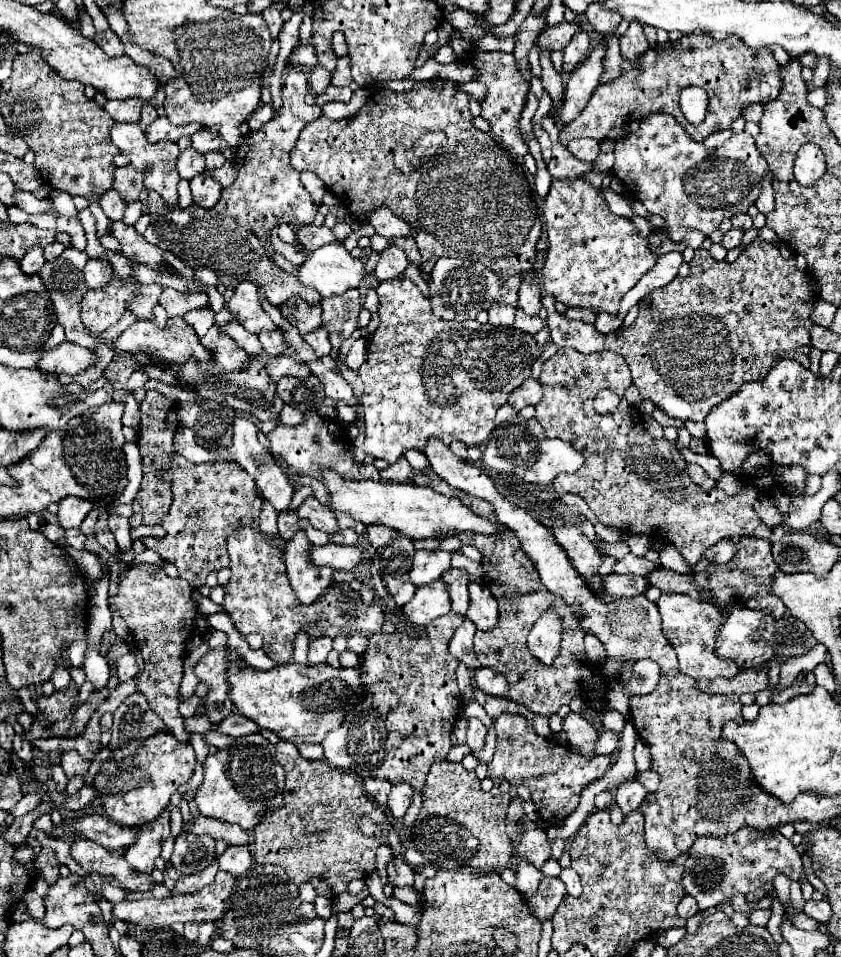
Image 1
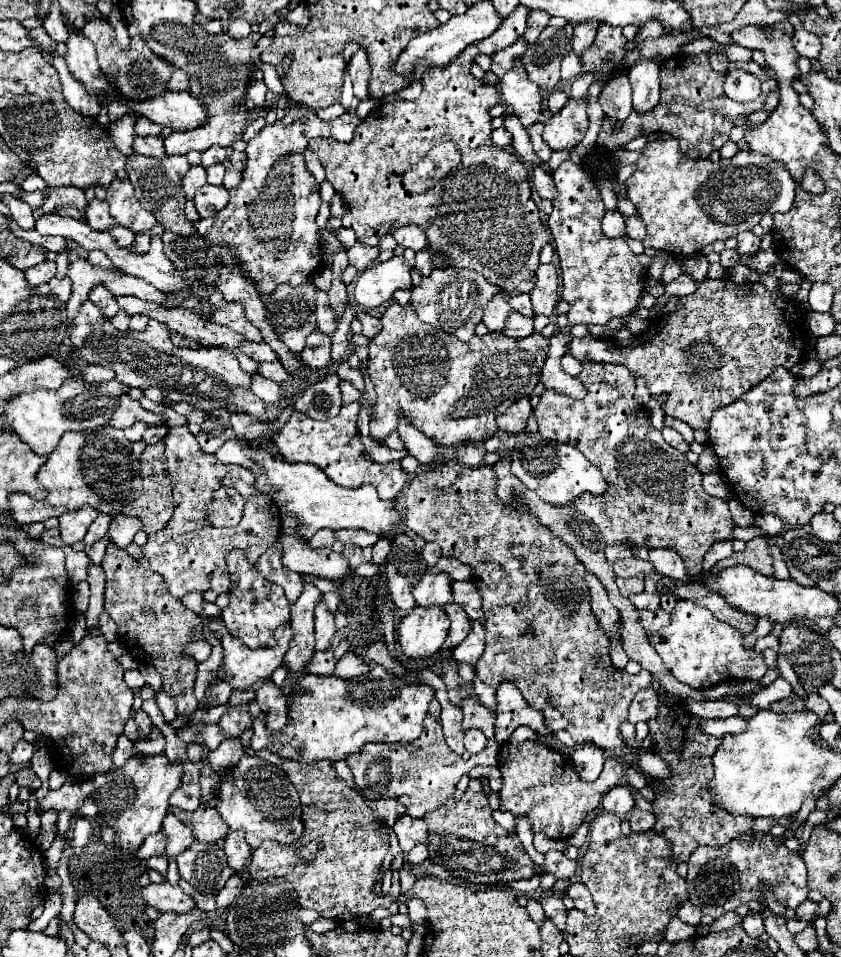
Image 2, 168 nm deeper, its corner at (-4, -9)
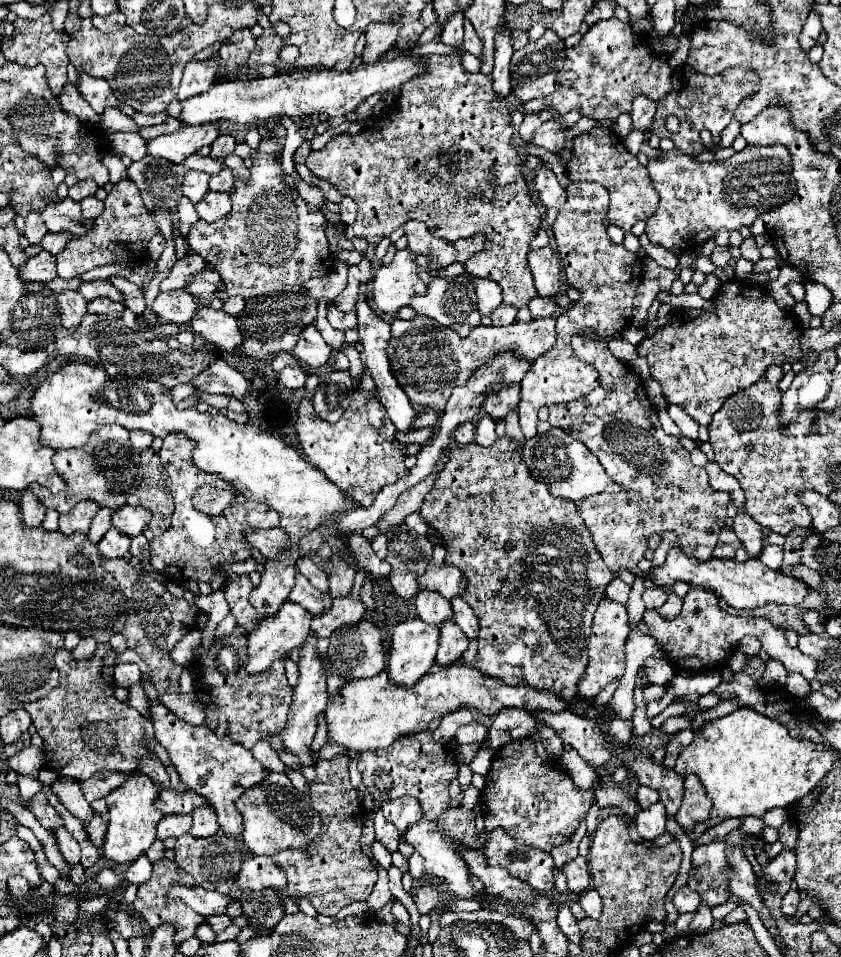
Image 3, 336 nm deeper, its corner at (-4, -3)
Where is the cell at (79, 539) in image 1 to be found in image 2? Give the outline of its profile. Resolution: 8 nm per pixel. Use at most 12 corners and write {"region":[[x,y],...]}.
{"region":[[108,538],[98,540],[86,550],[94,564],[100,564]]}

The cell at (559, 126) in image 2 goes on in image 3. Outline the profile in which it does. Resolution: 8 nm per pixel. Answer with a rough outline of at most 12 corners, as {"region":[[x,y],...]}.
{"region":[[548,120],[534,132],[532,144],[560,152],[566,130]]}

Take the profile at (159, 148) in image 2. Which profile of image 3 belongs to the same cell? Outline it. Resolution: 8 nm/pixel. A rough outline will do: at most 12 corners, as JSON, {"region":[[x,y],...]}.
{"region":[[136,132],[110,134],[116,156],[140,160],[146,140]]}

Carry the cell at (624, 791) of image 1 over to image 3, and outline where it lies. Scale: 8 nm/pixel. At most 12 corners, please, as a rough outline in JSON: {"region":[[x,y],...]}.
{"region":[[662,802],[636,814],[638,834],[646,840],[666,832]]}

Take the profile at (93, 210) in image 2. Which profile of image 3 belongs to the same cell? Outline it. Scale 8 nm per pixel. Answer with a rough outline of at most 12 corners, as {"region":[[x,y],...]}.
{"region":[[84,198],[80,202],[82,216],[94,220],[104,208],[98,198]]}

